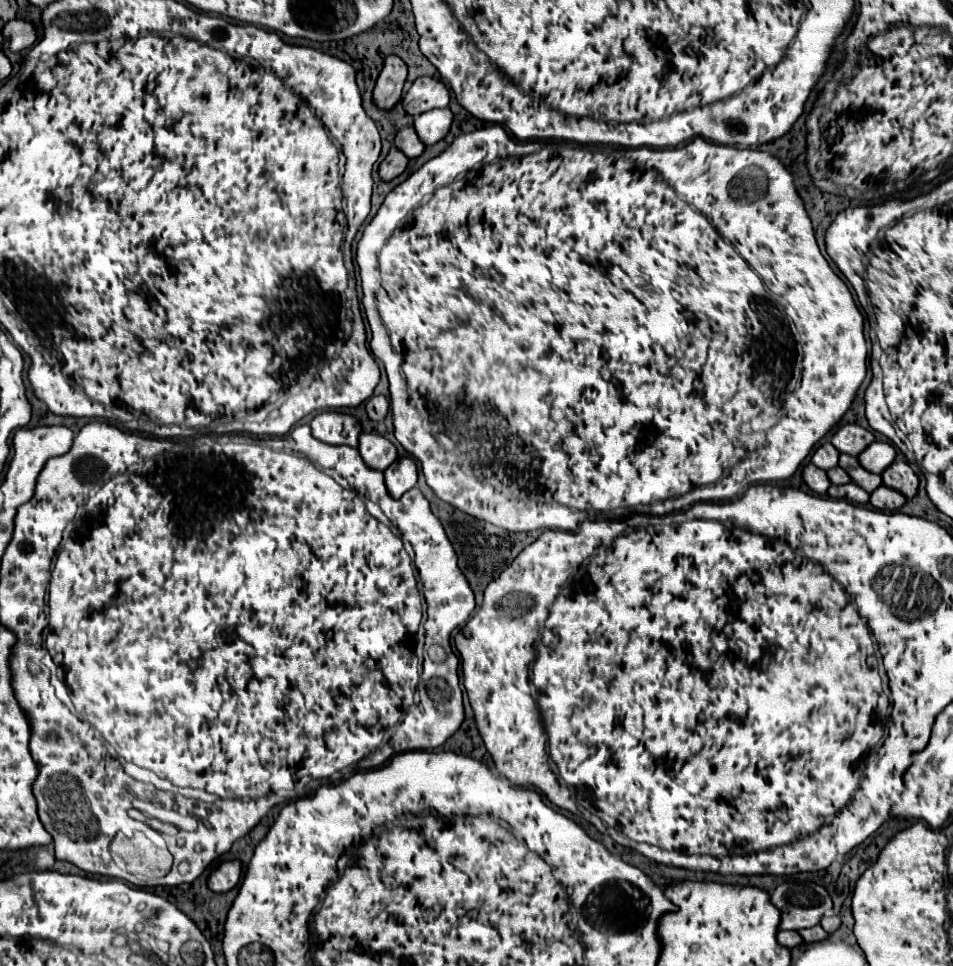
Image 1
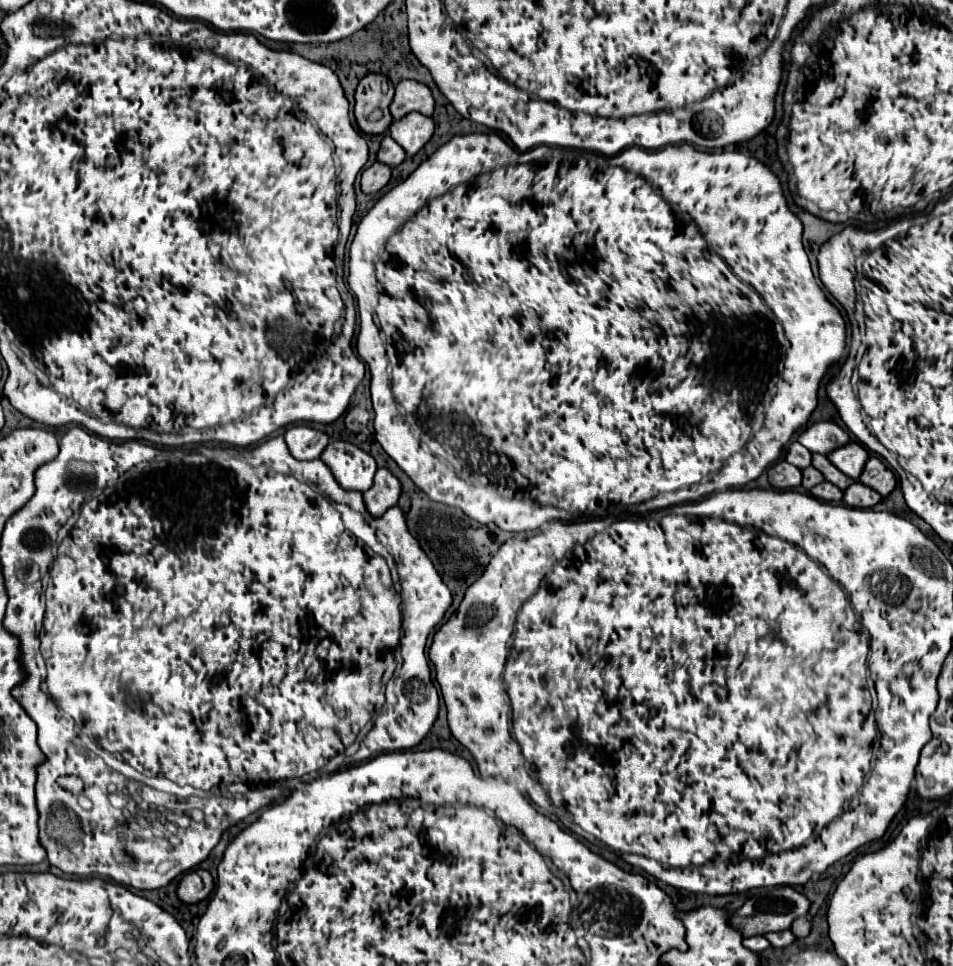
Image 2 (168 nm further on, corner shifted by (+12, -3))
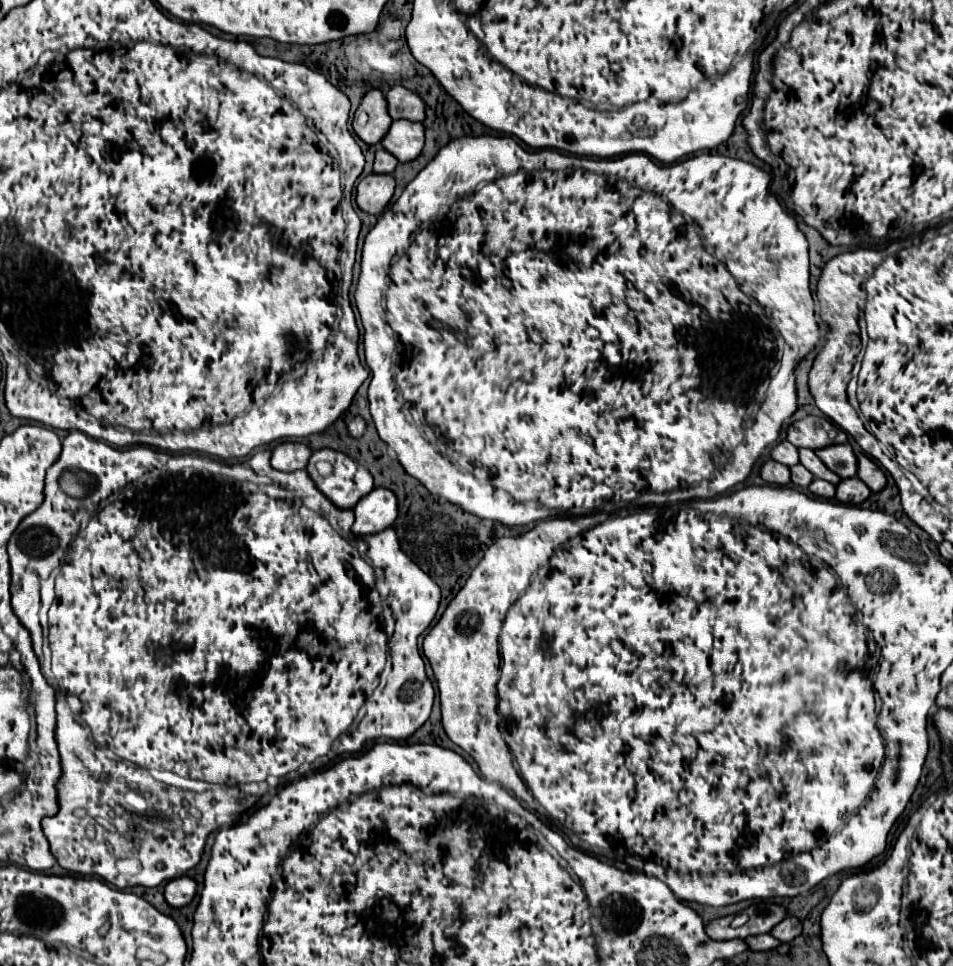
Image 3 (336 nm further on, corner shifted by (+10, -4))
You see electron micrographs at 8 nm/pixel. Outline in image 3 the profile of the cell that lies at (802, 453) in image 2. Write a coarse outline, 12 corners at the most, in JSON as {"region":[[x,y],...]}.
{"region":[[782,440],[770,458],[784,466],[798,464],[798,448]]}

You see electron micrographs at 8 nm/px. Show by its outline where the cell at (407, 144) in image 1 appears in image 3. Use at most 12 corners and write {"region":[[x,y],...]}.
{"region":[[376,150],[374,174],[392,174],[396,168],[390,152]]}

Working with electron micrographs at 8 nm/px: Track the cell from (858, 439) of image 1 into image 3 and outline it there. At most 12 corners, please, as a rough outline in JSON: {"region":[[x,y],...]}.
{"region":[[806,416],[786,428],[786,440],[818,450],[848,436],[828,418]]}

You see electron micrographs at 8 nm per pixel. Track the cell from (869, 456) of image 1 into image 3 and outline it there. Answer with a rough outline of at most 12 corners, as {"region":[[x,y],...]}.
{"region":[[850,444],[816,450],[816,456],[840,478],[856,476]]}

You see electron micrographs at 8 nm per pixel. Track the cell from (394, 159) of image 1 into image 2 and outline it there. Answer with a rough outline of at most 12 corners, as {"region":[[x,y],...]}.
{"region":[[376,161],[364,169],[360,187],[376,193],[390,181],[392,169]]}

